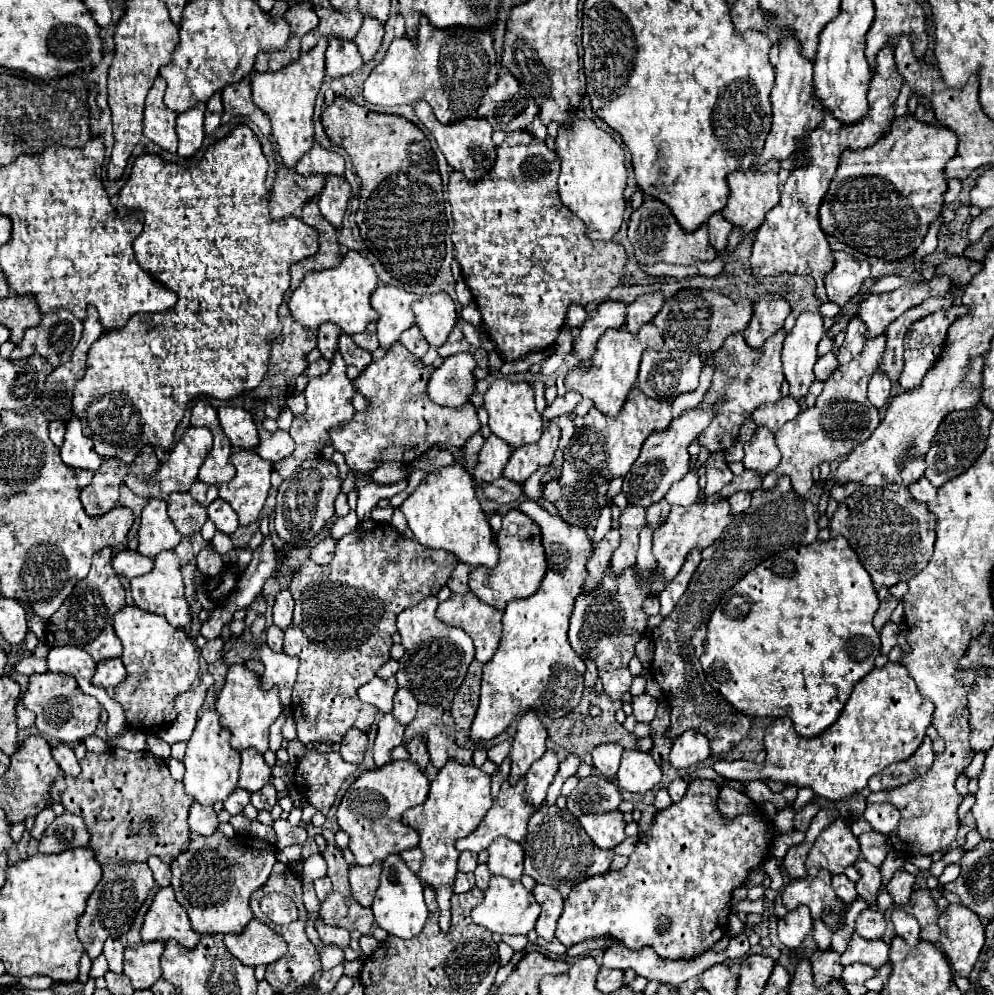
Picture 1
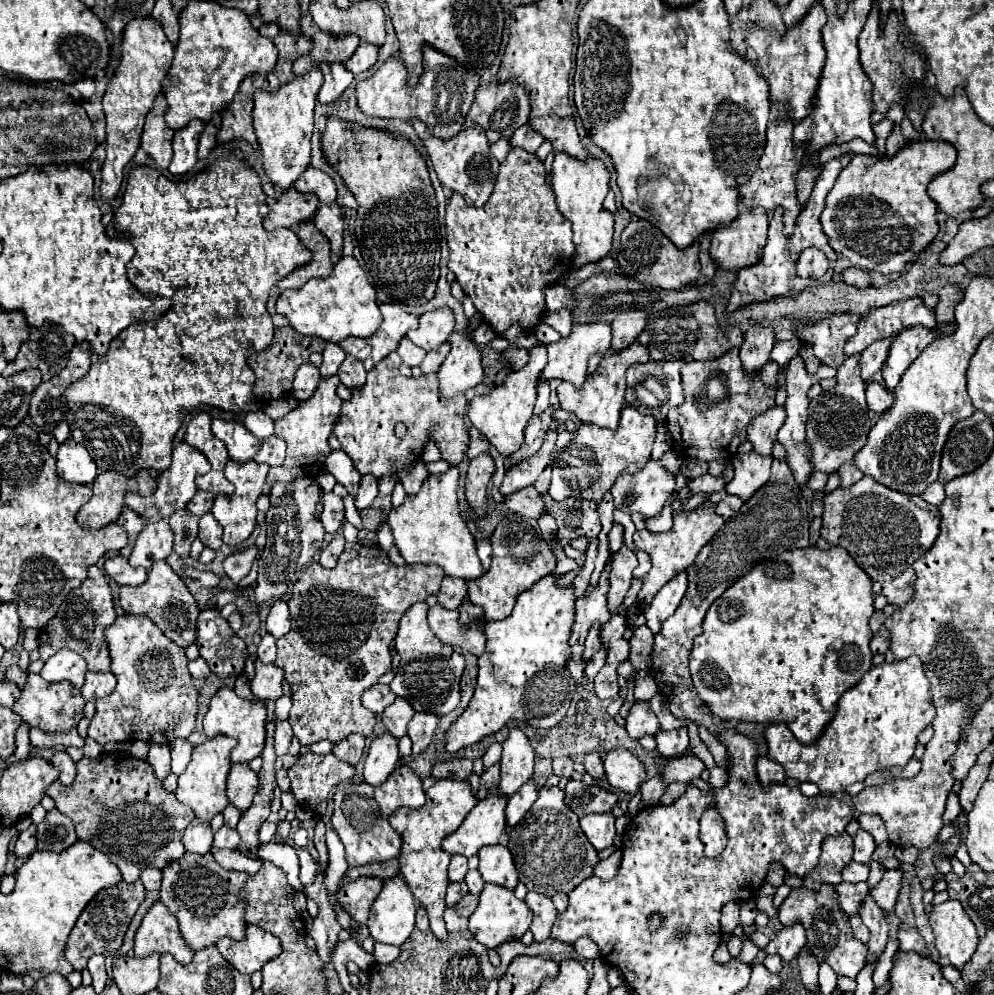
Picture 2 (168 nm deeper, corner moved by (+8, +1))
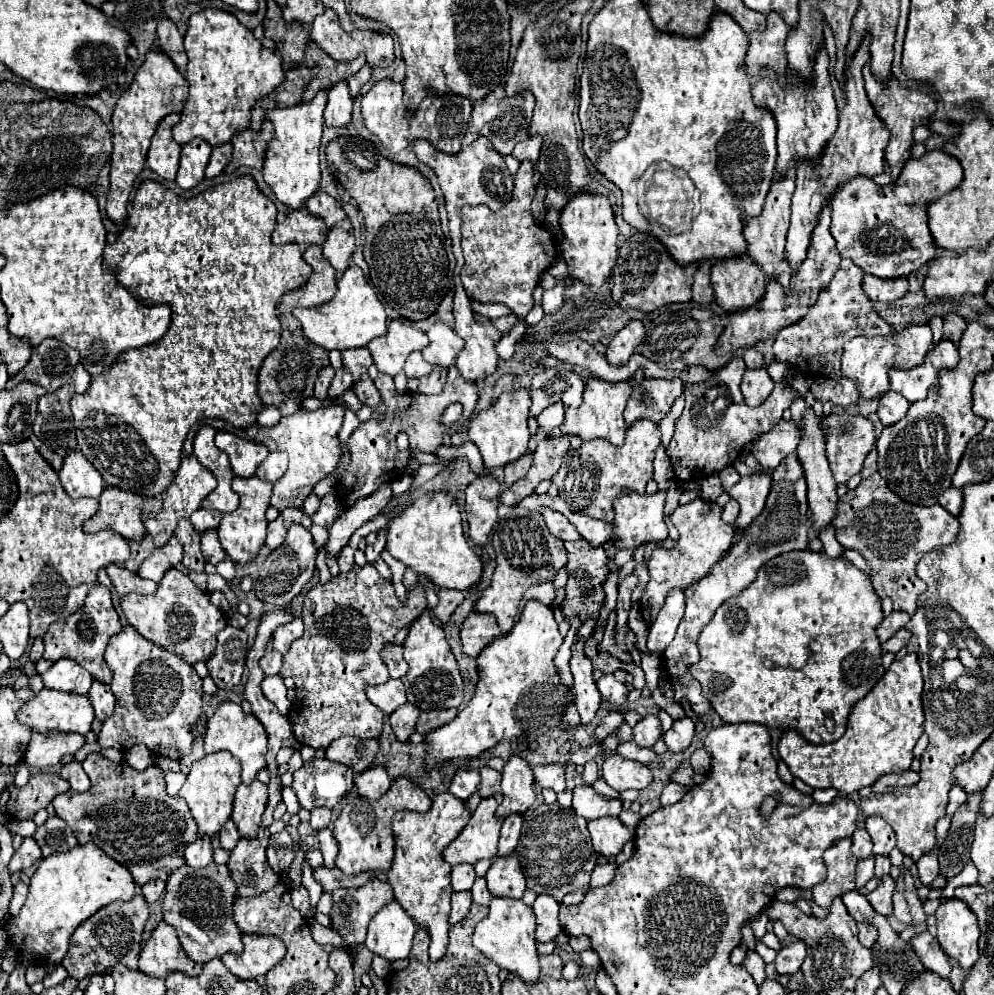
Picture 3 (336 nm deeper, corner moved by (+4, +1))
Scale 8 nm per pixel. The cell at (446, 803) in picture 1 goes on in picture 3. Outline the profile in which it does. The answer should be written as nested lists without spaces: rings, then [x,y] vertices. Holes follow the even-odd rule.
[[[449,791],[445,793],[439,793],[433,797],[433,807],[427,811],[427,813],[415,813],[415,811],[403,811],[403,813],[397,813],[393,817],[393,835],[395,835],[395,859],[393,859],[393,865],[391,869],[387,871],[387,881],[389,885],[393,887],[395,891],[395,899],[403,905],[403,909],[407,909],[407,913],[415,919],[417,925],[421,927],[427,927],[429,935],[431,935],[431,945],[429,945],[429,957],[433,961],[439,961],[445,951],[447,951],[447,943],[449,943],[449,937],[447,937],[447,931],[449,931],[449,911],[451,911],[451,905],[449,905],[449,897],[451,897],[451,879],[449,879],[449,873],[451,873],[451,865],[443,859],[441,851],[463,831],[463,827],[469,823],[471,819],[471,811],[467,809],[467,801],[451,795]]]

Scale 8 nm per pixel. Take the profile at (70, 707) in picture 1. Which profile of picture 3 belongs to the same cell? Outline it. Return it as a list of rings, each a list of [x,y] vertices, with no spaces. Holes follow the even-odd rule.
[[[41,689],[35,693],[17,713],[17,719],[25,725],[29,725],[33,731],[49,731],[49,729],[59,729],[59,731],[73,731],[73,733],[89,733],[91,731],[91,721],[95,719],[93,707],[89,703],[87,695],[77,695],[69,691],[55,691],[55,689]]]

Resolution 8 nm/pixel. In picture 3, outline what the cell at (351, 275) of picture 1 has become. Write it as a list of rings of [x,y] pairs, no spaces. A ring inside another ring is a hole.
[[[351,265],[339,279],[337,279],[337,293],[331,301],[301,309],[295,307],[293,315],[301,321],[305,337],[309,337],[313,343],[321,345],[323,349],[331,351],[345,351],[353,347],[365,347],[371,339],[381,337],[387,333],[387,315],[383,311],[383,305],[377,299],[377,293],[367,283],[363,271],[357,265]]]

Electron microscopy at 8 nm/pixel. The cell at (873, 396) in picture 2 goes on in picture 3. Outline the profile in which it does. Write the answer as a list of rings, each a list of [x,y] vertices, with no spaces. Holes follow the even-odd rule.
[[[887,391],[879,399],[877,415],[883,425],[893,425],[907,415],[907,409],[909,409],[909,403],[907,403],[907,399],[903,399],[903,395],[899,395],[895,391]]]

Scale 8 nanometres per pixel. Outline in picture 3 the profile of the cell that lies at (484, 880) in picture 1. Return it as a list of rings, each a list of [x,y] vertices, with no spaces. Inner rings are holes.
[[[477,877],[477,879],[475,879],[475,883],[473,883],[473,887],[471,887],[471,893],[473,893],[473,901],[483,903],[483,905],[489,903],[491,893],[489,893],[489,889],[487,889],[485,877]]]

